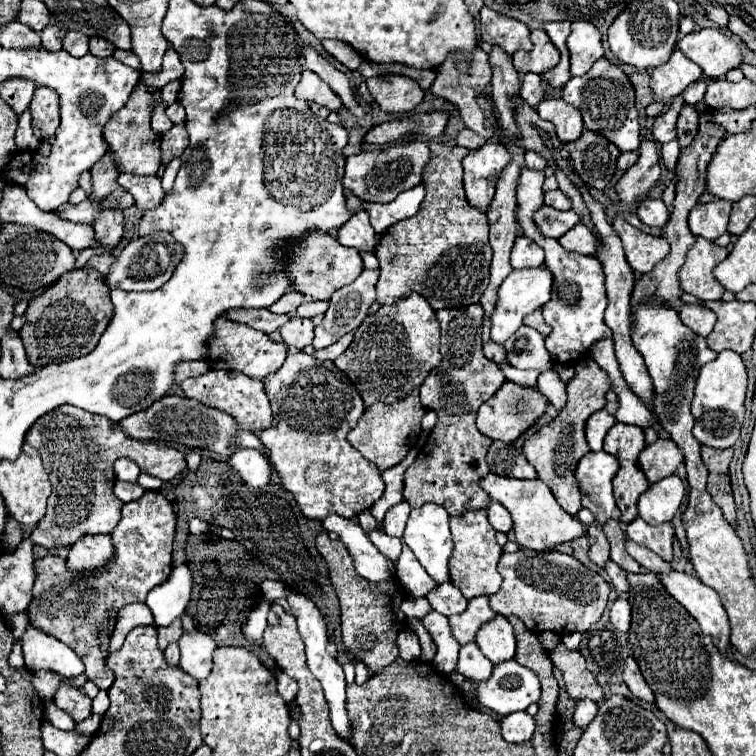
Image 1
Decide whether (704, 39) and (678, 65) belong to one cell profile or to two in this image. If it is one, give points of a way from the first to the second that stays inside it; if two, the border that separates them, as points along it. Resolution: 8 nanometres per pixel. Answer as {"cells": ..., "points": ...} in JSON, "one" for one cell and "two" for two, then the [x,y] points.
{"cells":"two","points":[[677,49],[681,50],[685,56],[689,57],[689,60],[692,60],[701,67],[703,78]]}

